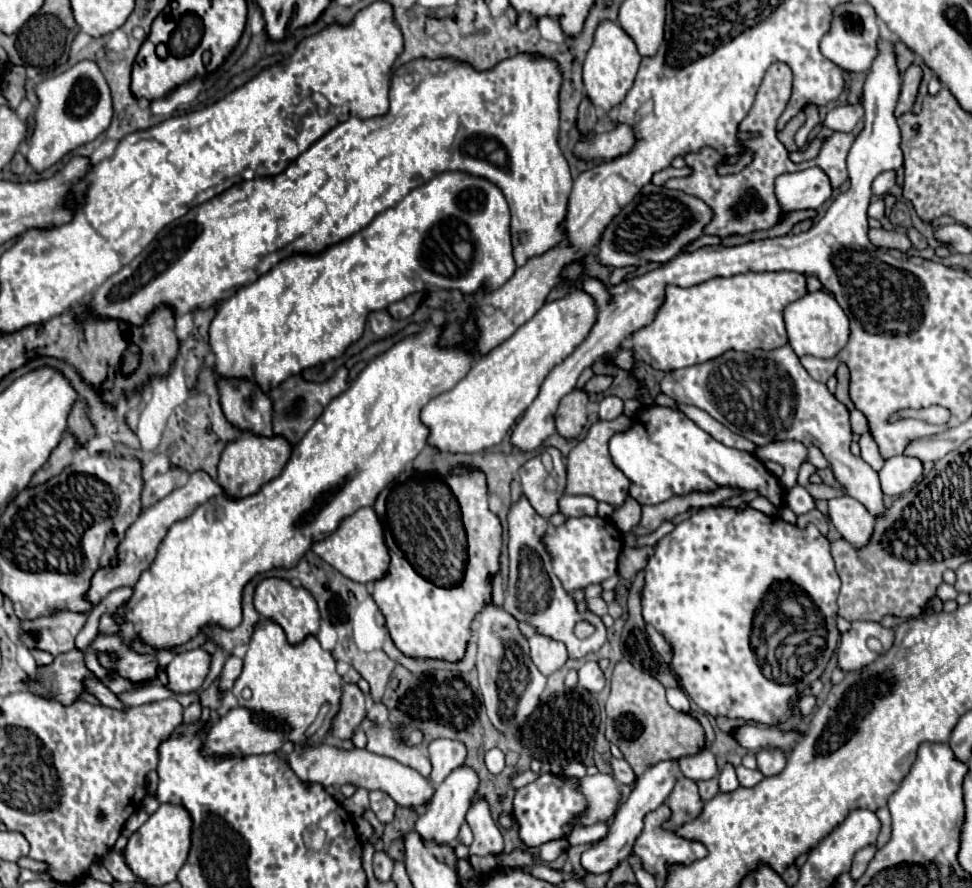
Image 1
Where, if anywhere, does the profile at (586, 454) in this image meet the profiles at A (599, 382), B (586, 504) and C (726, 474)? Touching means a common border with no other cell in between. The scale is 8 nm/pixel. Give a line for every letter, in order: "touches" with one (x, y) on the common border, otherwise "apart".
A: apart
B: touches (583, 494)
C: touches (614, 462)

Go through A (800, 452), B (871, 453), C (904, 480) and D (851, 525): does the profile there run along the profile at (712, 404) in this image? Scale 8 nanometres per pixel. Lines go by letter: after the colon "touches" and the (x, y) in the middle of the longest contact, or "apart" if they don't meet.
A: touches (784, 440)
B: touches (868, 464)
C: touches (880, 483)
D: touches (862, 504)

